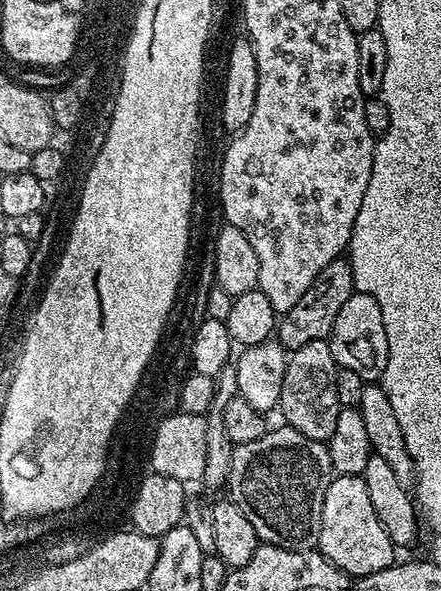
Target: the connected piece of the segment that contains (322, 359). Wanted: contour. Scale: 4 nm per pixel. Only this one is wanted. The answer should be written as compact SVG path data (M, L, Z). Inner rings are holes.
M323 338L311 340L311 344L303 344L303 348L288 355L279 411L292 430L303 432L303 436L316 442L328 443L331 432L335 432L335 420L339 420L339 412L343 408L339 404L339 396L335 396L338 369L336 360L331 356L329 343Z

